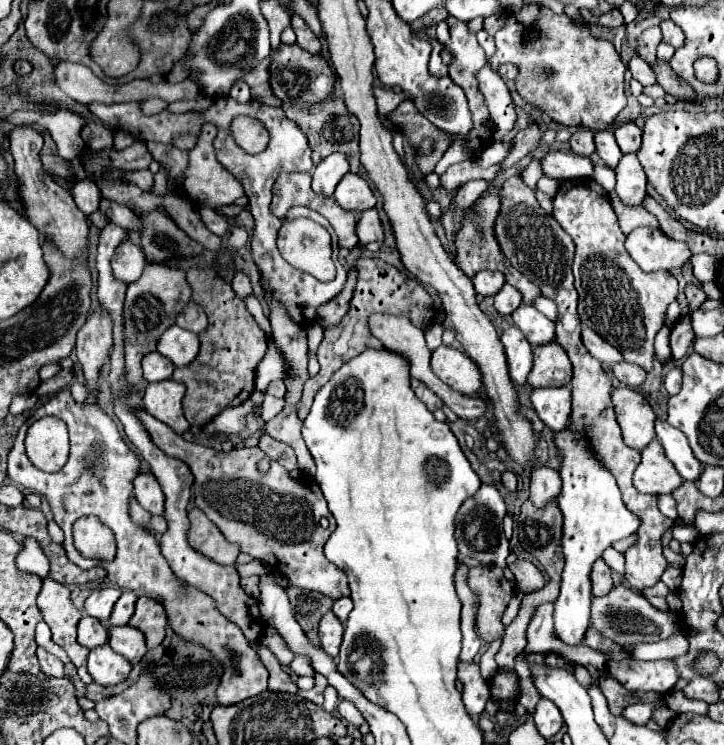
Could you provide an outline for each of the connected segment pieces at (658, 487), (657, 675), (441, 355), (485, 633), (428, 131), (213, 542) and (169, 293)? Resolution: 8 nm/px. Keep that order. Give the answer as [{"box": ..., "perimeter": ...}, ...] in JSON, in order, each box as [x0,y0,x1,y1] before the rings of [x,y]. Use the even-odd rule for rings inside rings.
[{"box":[634,441,684,495],"perimeter":[[[652,441],[642,451],[640,467],[634,473],[634,487],[640,493],[650,495],[668,495],[676,487],[680,487],[684,479],[680,479],[680,473],[674,469],[670,459],[664,453],[664,447],[660,441]]]},{"box":[606,659,680,695],"perimeter":[[[610,659],[606,667],[608,667],[608,673],[632,693],[652,691],[652,693],[666,695],[680,679],[680,673],[676,671],[676,665],[672,663],[672,659],[664,659],[664,661]]]},{"box":[432,345,482,395],"perimeter":[[[442,345],[432,351],[432,371],[458,393],[476,395],[482,389],[478,367],[454,347]]]},{"box":[468,565,512,643],"perimeter":[[[494,565],[472,567],[468,571],[468,587],[478,597],[476,631],[482,641],[492,643],[502,639],[502,613],[512,595],[512,583],[506,581],[504,571]]]},{"box":[390,101,450,173],"perimeter":[[[404,101],[398,105],[398,109],[390,115],[392,123],[398,125],[400,129],[404,129],[404,135],[410,139],[410,143],[416,147],[424,137],[432,137],[436,141],[432,155],[426,157],[416,157],[416,163],[420,167],[420,171],[432,173],[432,167],[440,161],[440,157],[444,155],[444,151],[450,145],[450,139],[444,131],[440,131],[438,127],[434,127],[432,123],[428,123],[428,119],[424,117],[415,107],[412,101]]]},{"box":[188,507,240,565],"perimeter":[[[198,507],[192,509],[192,527],[188,537],[202,555],[208,555],[220,565],[234,565],[236,557],[240,555],[240,545],[226,541],[220,529]]]},{"box":[124,263,190,389],"perimeter":[[[148,263],[142,277],[128,285],[126,303],[124,303],[124,333],[126,333],[126,371],[128,383],[132,387],[142,389],[142,357],[150,351],[156,351],[156,343],[160,335],[176,323],[176,317],[190,301],[190,285],[186,281],[186,271],[180,267],[170,267],[162,263]]]}]

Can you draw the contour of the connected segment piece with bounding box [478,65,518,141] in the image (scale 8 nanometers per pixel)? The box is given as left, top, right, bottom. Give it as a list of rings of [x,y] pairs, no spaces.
[[[490,65],[482,67],[478,81],[480,81],[482,95],[486,97],[488,109],[492,111],[492,119],[498,127],[498,131],[494,133],[494,139],[502,141],[516,125],[516,119],[518,119],[516,105],[512,101],[512,95],[508,91],[504,79],[500,79],[500,75]]]

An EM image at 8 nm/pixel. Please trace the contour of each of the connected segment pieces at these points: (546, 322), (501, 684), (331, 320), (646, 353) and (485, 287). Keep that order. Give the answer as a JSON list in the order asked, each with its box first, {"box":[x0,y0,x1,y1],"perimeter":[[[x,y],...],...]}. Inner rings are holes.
[{"box":[512,305,554,347],"perimeter":[[[520,305],[512,313],[512,319],[514,319],[514,325],[520,327],[520,331],[524,331],[524,335],[532,347],[554,341],[554,321],[544,317],[536,307]]]},{"box":[490,671,518,701],"perimeter":[[[498,671],[490,681],[494,701],[512,701],[518,697],[518,679],[512,671]]]},{"box":[318,269,356,327],"perimeter":[[[350,269],[350,275],[348,275],[348,283],[344,287],[344,291],[332,299],[332,303],[326,303],[324,307],[320,307],[318,311],[318,323],[324,325],[324,327],[334,327],[342,321],[342,317],[346,315],[348,311],[348,305],[350,305],[350,299],[352,299],[352,293],[354,293],[354,285],[356,285],[356,271]]]},{"box":[552,179,678,373],"perimeter":[[[570,179],[564,181],[554,197],[554,213],[552,217],[562,225],[562,229],[574,239],[576,243],[576,257],[574,257],[574,277],[578,289],[578,315],[584,325],[604,337],[608,343],[620,349],[626,361],[640,365],[646,373],[652,371],[654,361],[654,337],[662,329],[666,319],[666,309],[670,303],[676,301],[678,295],[678,281],[670,271],[654,271],[644,273],[634,259],[624,249],[624,233],[618,227],[616,213],[610,203],[610,195],[594,181],[594,179]]]},{"box":[472,269,506,297],"perimeter":[[[490,269],[480,271],[476,277],[472,277],[472,281],[474,281],[474,289],[478,291],[478,295],[484,295],[484,297],[496,295],[506,283],[500,271],[490,271]]]}]

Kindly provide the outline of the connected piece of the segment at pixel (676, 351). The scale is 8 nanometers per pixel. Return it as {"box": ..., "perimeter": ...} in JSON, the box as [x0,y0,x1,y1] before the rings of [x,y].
{"box":[670,315,694,361],"perimeter":[[[684,315],[678,319],[678,323],[672,329],[670,335],[670,347],[672,347],[672,359],[680,361],[686,357],[688,347],[694,343],[694,331],[690,325],[690,315]]]}

